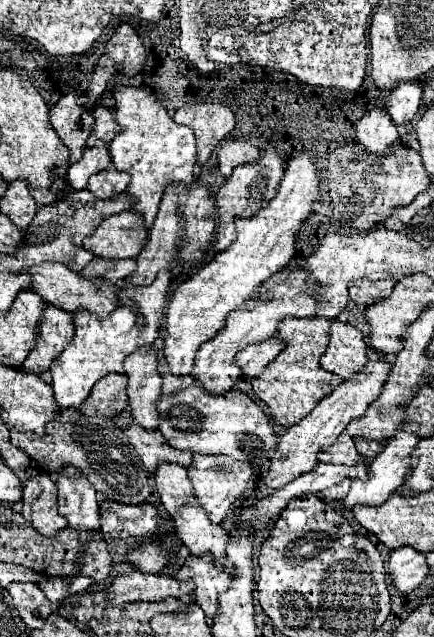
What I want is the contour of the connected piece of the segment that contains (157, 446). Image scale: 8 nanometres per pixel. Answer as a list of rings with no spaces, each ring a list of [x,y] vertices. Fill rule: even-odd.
[[[135,422],[123,426],[123,432],[129,440],[129,444],[135,448],[135,452],[141,456],[143,466],[149,472],[155,472],[159,462],[177,462],[181,466],[189,466],[191,464],[191,454],[189,452],[181,452],[181,450],[173,450],[165,438],[161,436],[159,430],[141,430],[141,426],[137,426]]]

